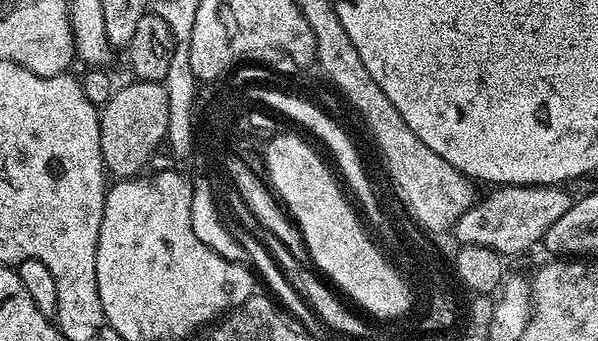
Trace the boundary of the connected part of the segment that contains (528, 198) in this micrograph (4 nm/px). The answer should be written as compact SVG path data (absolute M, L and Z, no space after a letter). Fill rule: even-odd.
M502 185L490 188L489 194L482 196L473 202L468 209L464 209L461 216L453 222L452 236L458 237L461 245L478 245L479 247L491 247L496 253L508 255L508 253L525 253L533 244L544 242L547 230L564 215L573 205L574 194L569 194L568 188L561 185Z

